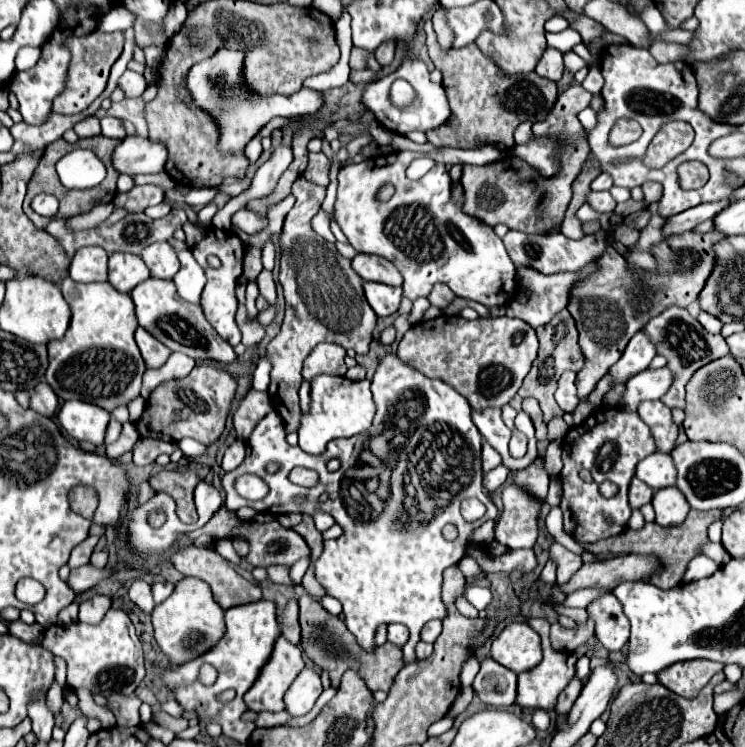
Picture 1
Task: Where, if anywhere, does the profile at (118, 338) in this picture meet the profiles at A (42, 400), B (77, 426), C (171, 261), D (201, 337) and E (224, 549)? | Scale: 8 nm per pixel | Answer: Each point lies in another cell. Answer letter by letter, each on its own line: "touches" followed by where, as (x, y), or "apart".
A: touches (53, 391)
B: touches (88, 402)
C: apart
D: touches (134, 309)
E: apart

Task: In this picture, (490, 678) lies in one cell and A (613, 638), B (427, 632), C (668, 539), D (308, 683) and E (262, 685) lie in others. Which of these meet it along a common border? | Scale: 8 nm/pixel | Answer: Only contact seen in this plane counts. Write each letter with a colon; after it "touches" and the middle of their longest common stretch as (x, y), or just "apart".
A: apart
B: apart
C: apart
D: apart
E: apart

